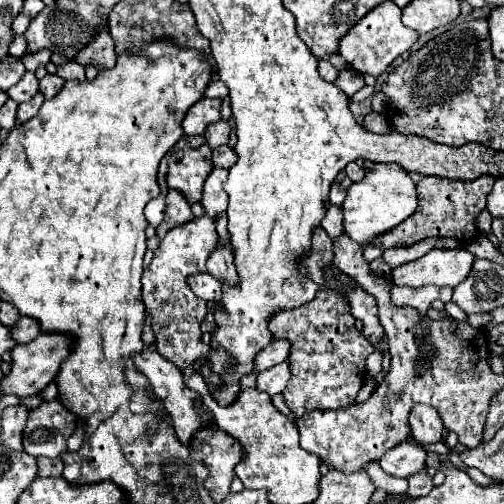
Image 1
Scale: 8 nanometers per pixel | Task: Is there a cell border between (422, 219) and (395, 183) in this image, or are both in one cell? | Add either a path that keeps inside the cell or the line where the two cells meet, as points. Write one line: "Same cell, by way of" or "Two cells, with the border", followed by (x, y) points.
Two cells, with the border (384, 234), (386, 234), (386, 231), (393, 230), (402, 221), (409, 219), (410, 215), (413, 215), (414, 211), (418, 208), (416, 185)

